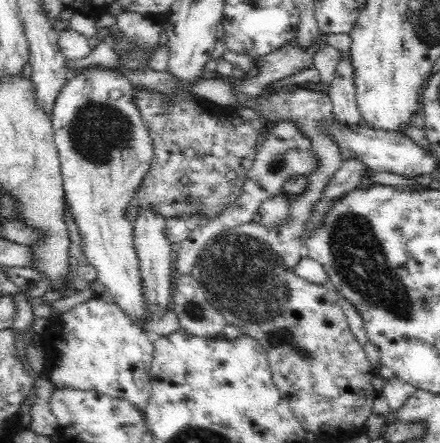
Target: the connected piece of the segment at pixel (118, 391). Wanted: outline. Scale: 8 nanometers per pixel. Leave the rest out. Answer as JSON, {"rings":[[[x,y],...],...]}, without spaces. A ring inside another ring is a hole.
{"rings":[[[95,295],[61,315],[57,323],[49,321],[40,339],[39,344],[47,351],[45,377],[54,390],[94,390],[130,401],[139,411],[145,411],[151,397],[153,343],[148,334],[134,325],[115,303]]]}

